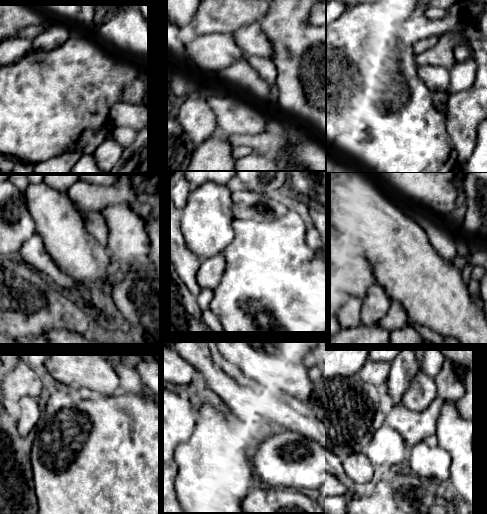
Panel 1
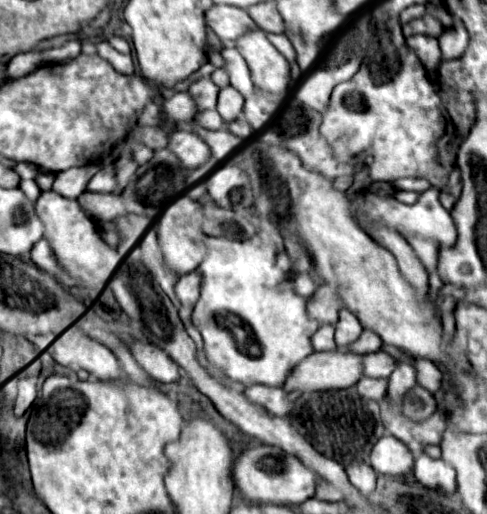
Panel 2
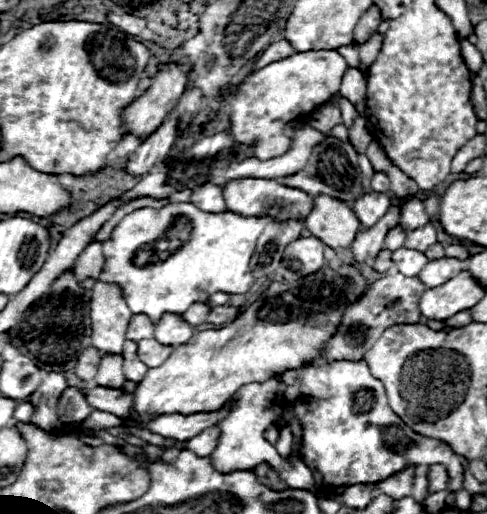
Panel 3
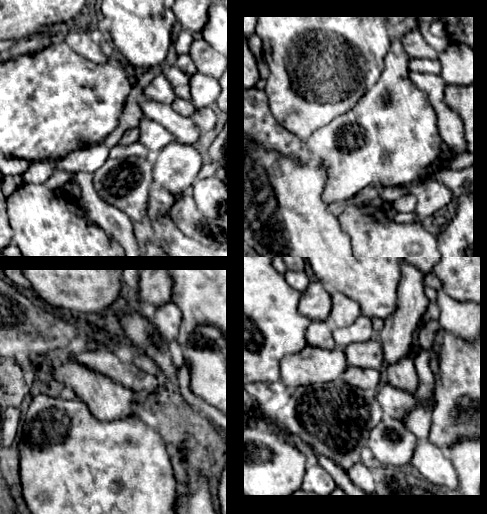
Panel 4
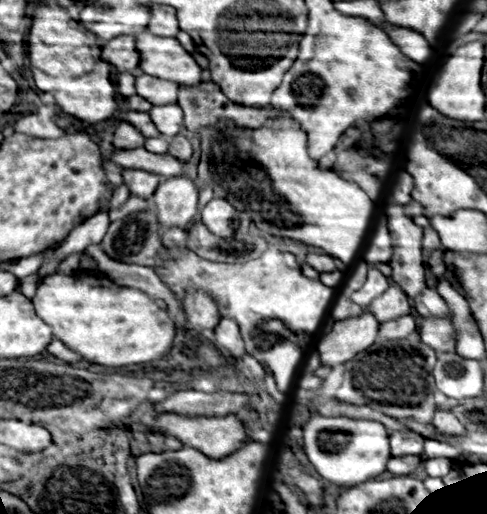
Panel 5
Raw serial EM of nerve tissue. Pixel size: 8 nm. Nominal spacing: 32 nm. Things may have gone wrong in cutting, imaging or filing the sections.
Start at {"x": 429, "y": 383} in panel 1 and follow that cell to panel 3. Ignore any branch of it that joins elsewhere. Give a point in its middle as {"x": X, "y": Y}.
{"x": 72, "y": 407}

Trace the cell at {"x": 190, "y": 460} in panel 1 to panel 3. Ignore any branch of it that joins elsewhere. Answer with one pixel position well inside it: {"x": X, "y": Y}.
{"x": 14, "y": 187}

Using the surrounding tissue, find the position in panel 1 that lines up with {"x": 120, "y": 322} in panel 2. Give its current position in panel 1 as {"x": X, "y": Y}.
{"x": 123, "y": 331}

